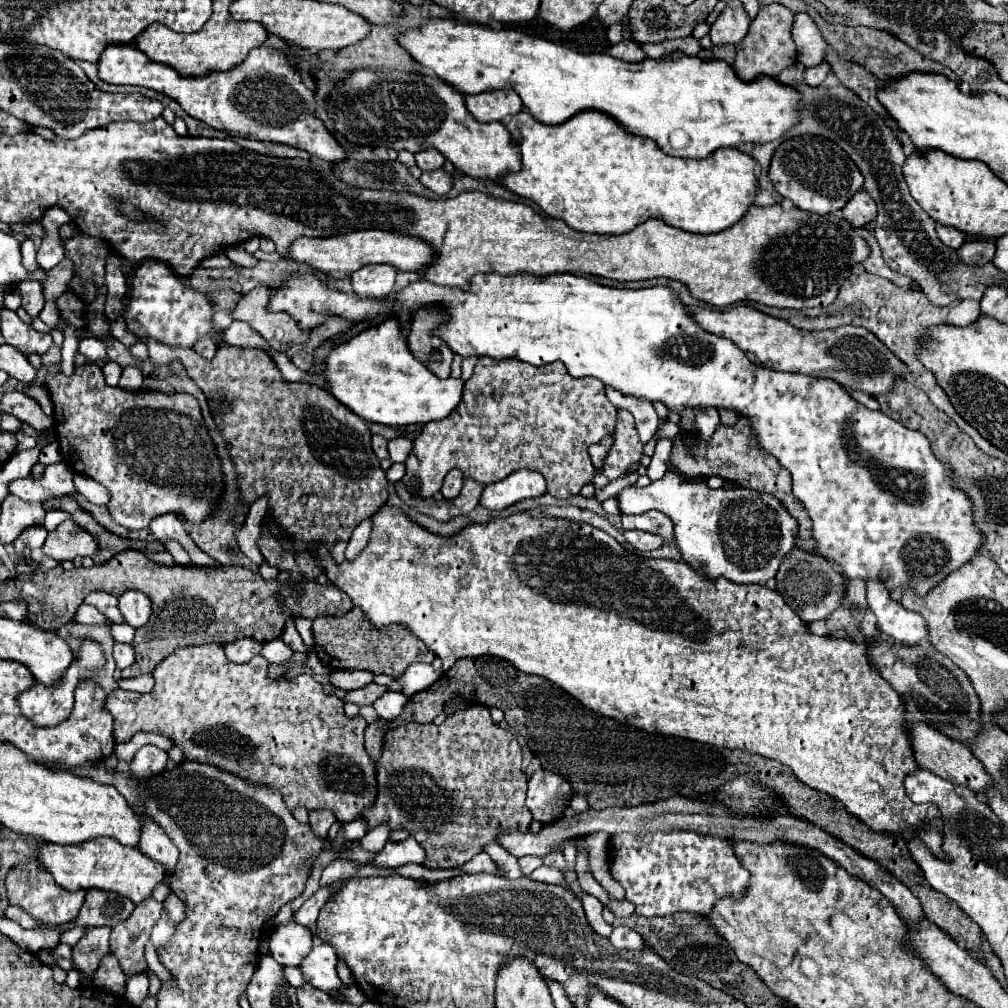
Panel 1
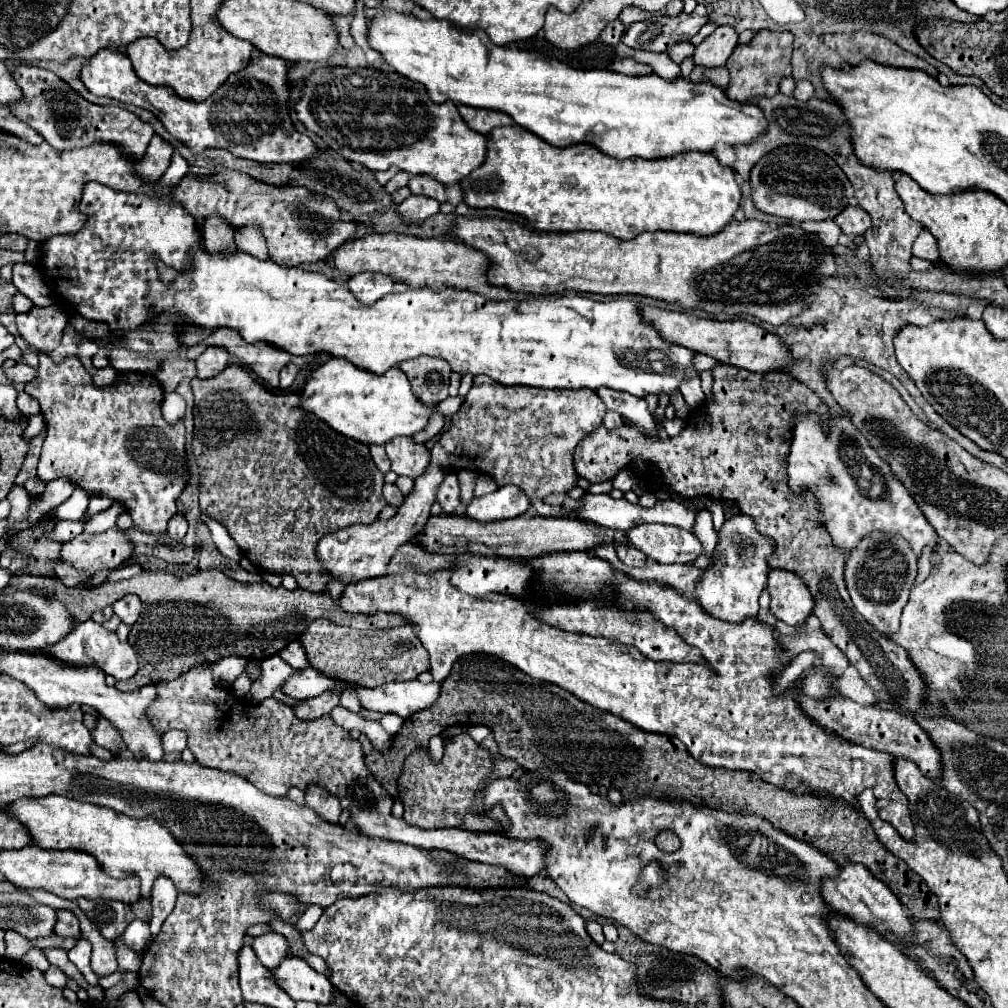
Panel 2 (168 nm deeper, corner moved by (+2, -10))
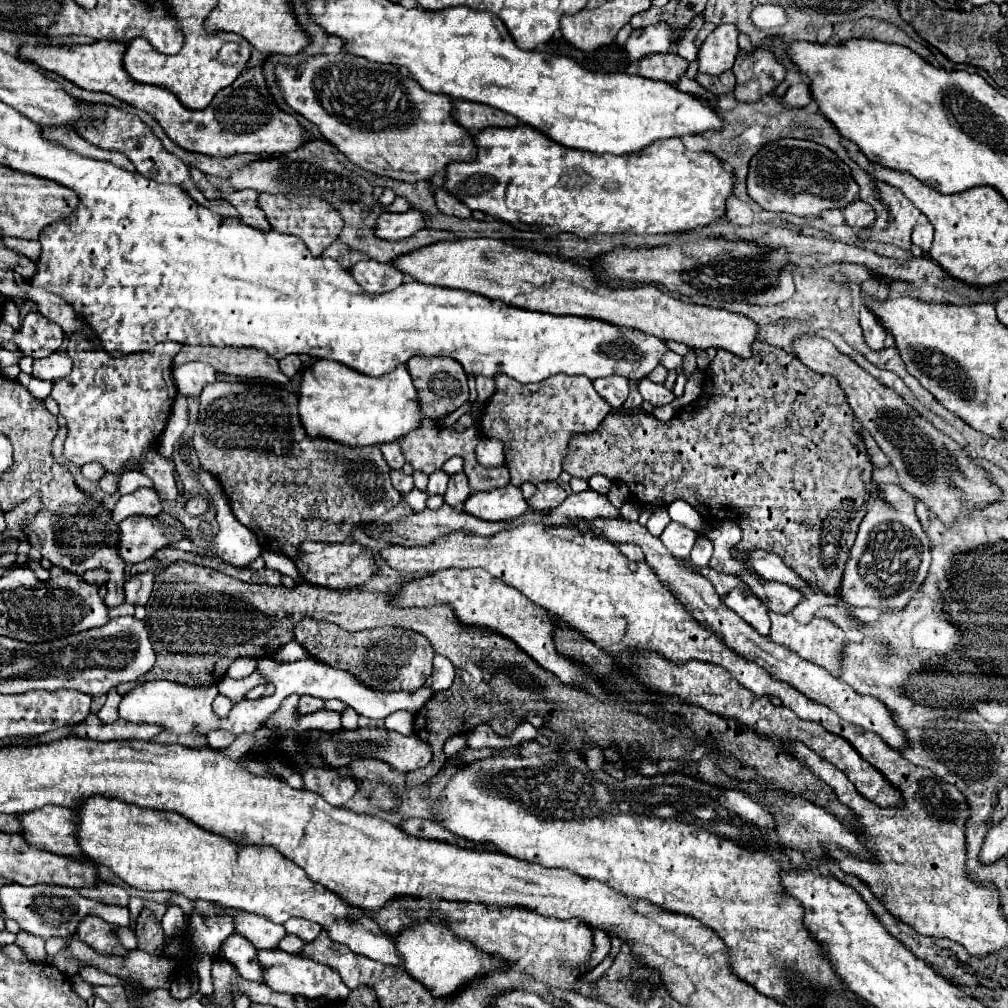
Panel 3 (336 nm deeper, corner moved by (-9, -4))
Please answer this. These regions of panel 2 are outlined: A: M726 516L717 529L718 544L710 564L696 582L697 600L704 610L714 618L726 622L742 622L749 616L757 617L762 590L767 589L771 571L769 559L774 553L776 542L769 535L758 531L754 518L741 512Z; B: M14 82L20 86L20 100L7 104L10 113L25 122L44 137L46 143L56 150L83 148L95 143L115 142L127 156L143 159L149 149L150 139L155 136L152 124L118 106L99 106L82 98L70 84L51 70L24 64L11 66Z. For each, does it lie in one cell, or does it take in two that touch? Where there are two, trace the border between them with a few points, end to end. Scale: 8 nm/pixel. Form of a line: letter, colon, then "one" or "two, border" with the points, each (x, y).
A: one
B: one

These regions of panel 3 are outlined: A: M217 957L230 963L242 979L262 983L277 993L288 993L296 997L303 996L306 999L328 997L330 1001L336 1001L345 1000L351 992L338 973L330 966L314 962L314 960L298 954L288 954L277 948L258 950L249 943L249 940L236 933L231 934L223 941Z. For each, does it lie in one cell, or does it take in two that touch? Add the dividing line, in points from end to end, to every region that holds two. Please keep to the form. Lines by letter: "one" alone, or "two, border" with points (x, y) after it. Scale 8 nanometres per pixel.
A: two, border (257, 949), (256, 961), (260, 965), (262, 982)

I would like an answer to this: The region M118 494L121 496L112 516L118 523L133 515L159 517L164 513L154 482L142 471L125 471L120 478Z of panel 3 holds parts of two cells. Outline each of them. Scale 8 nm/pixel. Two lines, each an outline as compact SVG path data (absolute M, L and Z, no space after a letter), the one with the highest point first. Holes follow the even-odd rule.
M125 471L120 478L118 494L126 495L132 493L139 487L154 489L154 482L149 479L149 476L142 474L142 471Z
M139 487L132 493L120 496L112 517L118 523L133 515L159 517L164 513L161 502L155 489Z

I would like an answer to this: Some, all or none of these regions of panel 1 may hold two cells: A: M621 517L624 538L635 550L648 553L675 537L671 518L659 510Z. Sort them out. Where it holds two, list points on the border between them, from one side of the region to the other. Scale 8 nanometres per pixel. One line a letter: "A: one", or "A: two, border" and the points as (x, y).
A: two, border (623, 530), (635, 528), (649, 531), (655, 533), (663, 542)

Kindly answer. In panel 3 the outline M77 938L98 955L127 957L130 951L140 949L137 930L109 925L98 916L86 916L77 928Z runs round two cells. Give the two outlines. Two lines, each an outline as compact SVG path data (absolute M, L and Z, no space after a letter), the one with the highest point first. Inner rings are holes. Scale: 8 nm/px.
M86 916L77 928L77 938L84 942L86 947L93 948L98 955L117 956L120 959L127 957L128 950L115 934L115 925L109 925L98 916Z
M115 926L115 934L117 934L117 938L121 940L123 946L128 950L134 951L140 949L139 937L135 928Z

